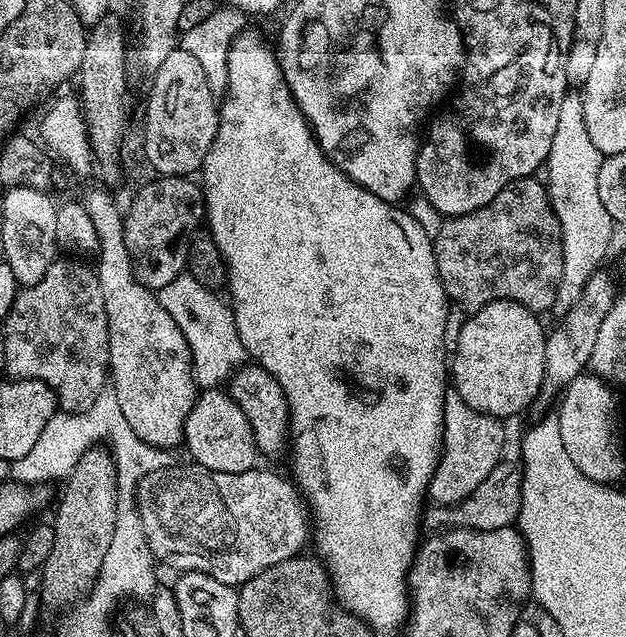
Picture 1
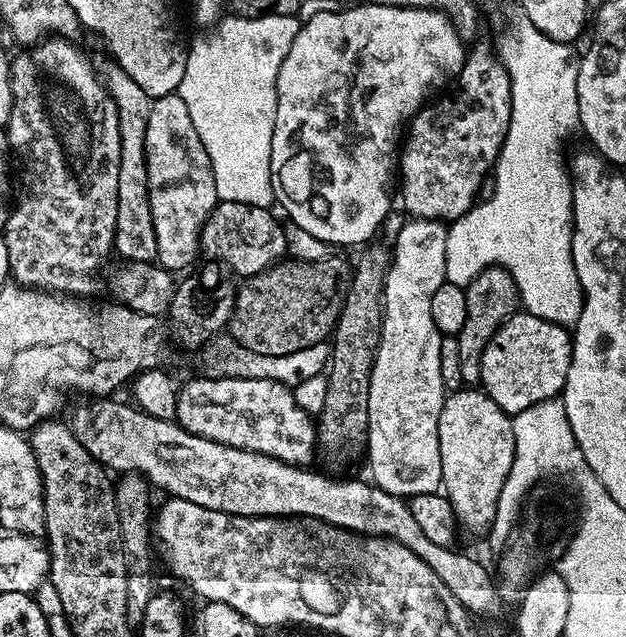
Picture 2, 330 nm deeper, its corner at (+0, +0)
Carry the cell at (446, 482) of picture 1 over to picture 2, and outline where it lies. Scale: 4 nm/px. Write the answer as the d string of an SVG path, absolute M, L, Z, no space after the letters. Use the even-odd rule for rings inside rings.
M409 219L409 224L400 228L396 236L396 250L390 256L390 267L384 281L384 325L380 327L380 345L376 347L376 358L372 362L372 377L370 378L370 394L368 395L368 438L366 453L368 464L372 467L371 483L388 492L390 495L411 498L427 492L440 492L443 485L442 455L439 450L439 414L442 412L446 389L442 378L442 328L436 323L432 313L434 294L448 279L448 228L439 220Z

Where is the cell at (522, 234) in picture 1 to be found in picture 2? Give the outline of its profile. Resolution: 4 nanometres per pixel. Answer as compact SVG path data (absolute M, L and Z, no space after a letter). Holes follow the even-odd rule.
M493 266L484 269L467 289L468 298L466 300L467 312L466 322L459 325L458 339L460 342L460 361L462 362L462 372L464 384L476 386L480 384L480 359L484 353L484 348L490 342L492 335L500 329L500 325L509 316L515 316L521 307L522 301L520 292L516 288L516 282L505 268Z

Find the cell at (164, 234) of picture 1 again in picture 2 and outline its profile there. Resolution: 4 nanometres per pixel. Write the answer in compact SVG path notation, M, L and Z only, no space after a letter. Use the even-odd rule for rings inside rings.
M219 201L200 231L200 252L212 260L221 260L226 267L233 268L240 278L271 268L273 264L285 259L284 251L288 248L288 240L283 230L276 228L276 220L271 214L267 208Z

